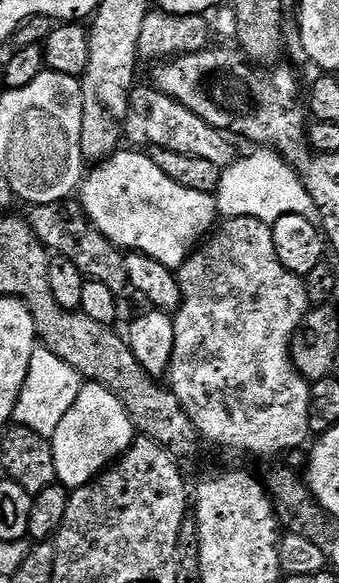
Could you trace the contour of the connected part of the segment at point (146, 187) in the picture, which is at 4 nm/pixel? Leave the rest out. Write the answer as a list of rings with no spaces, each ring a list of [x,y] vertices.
[[[139,149],[127,150],[131,151],[117,150],[111,158],[96,164],[92,168],[93,171],[86,172],[83,182],[80,184],[80,208],[91,225],[107,236],[108,241],[115,244],[117,248],[126,249],[125,247],[128,247],[126,249],[128,252],[148,255],[161,261],[161,265],[178,269],[187,260],[188,254],[196,250],[204,236],[216,226],[216,196],[183,188],[154,164],[150,154]]]

